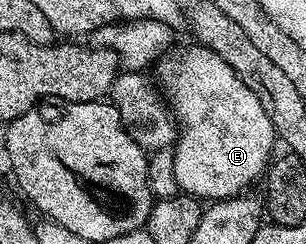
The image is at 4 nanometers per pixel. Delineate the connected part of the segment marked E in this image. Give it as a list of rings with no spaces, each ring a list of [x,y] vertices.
[[[200,44],[192,45],[178,45],[170,49],[155,66],[158,76],[161,77],[160,93],[180,127],[176,143],[172,147],[177,185],[184,193],[191,194],[198,200],[236,198],[244,195],[248,191],[245,189],[268,171],[275,154],[273,145],[278,145],[279,139],[259,102],[259,97],[243,84],[243,80],[236,75],[231,65],[211,48]]]

